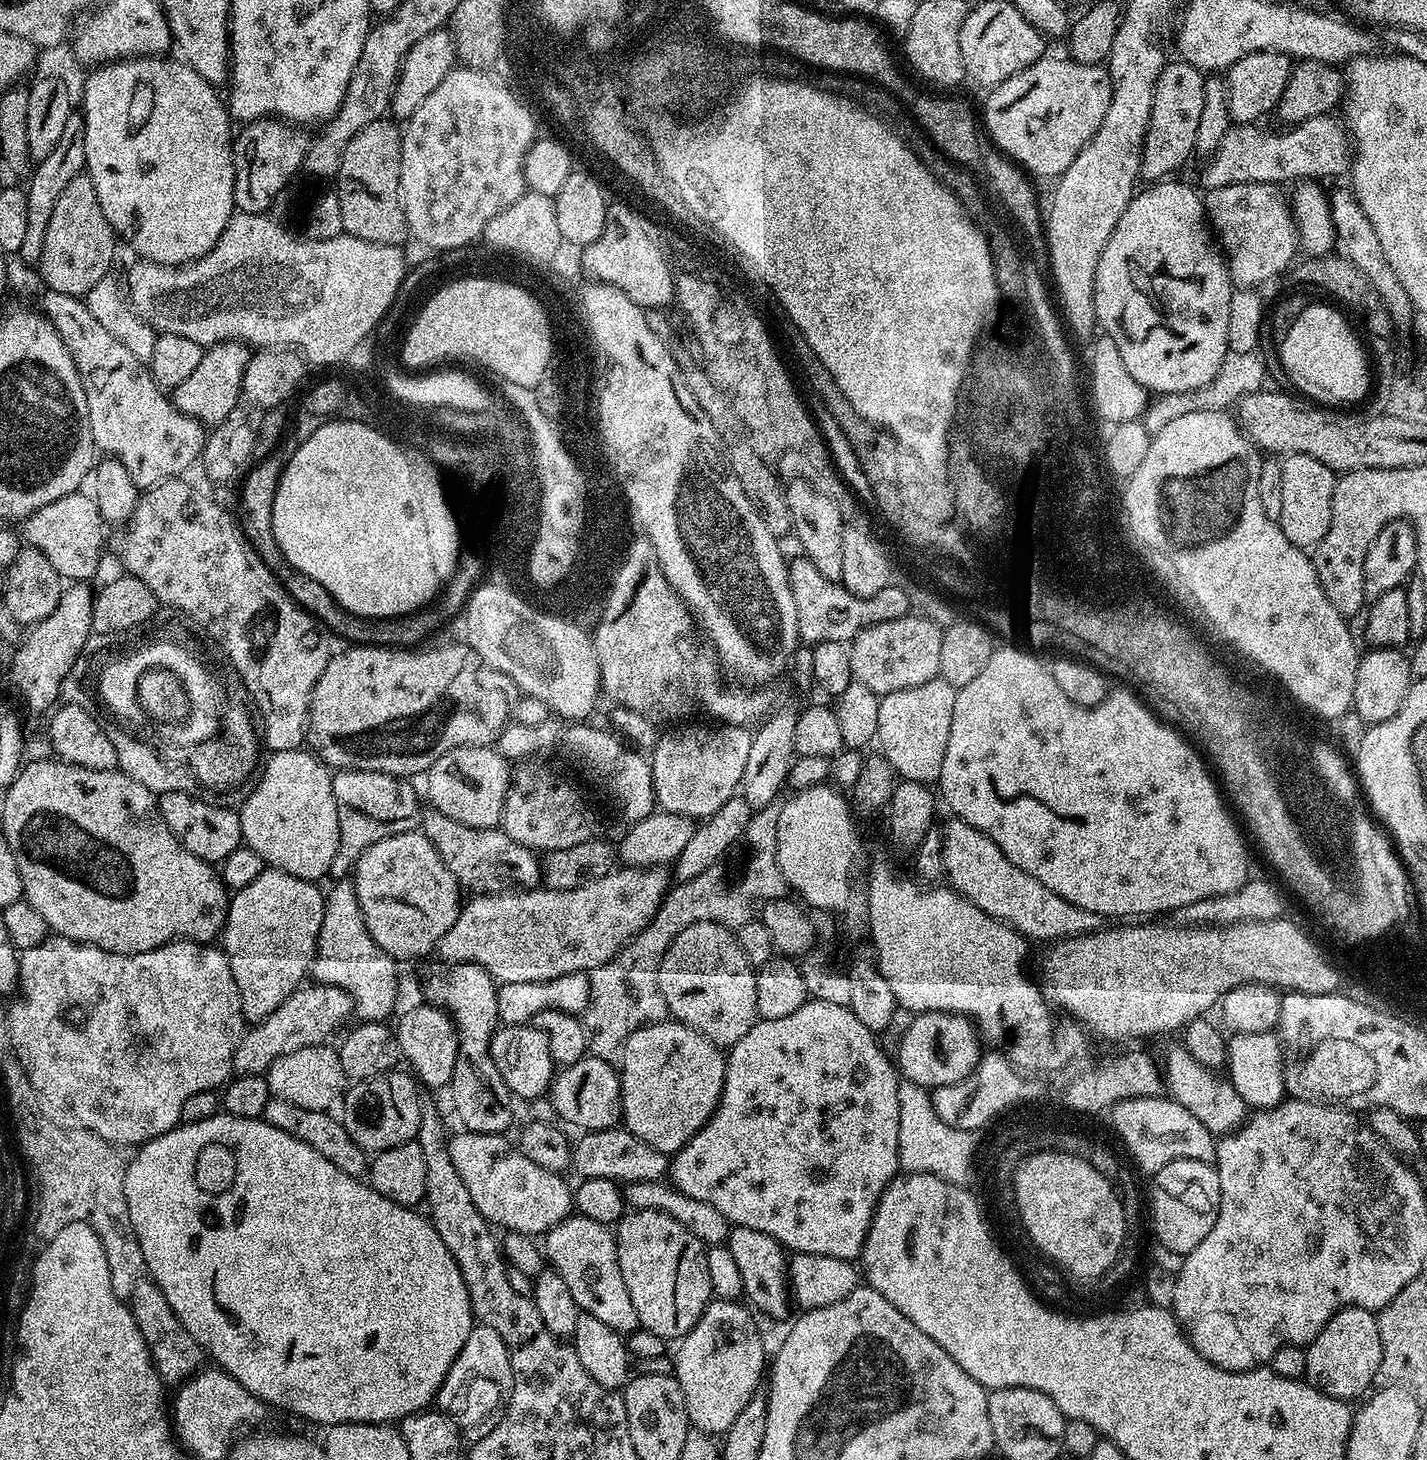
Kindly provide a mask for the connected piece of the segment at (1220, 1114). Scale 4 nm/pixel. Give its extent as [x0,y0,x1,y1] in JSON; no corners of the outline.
[1162,1046,1250,1138]

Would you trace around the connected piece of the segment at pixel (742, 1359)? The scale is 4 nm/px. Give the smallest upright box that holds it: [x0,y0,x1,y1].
[674,1299,766,1438]

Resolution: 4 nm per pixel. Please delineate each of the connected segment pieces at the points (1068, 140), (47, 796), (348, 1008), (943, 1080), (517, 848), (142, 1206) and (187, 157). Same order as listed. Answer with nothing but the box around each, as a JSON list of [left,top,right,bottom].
[[982,55,1112,178],[2,758,229,954],[233,982,353,1076],[894,1012,982,1090],[419,807,542,894],[124,1114,474,1426],[84,58,236,264]]

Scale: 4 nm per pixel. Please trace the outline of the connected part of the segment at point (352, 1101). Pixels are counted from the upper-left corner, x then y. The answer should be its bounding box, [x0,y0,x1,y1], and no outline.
[342,1071,421,1154]

